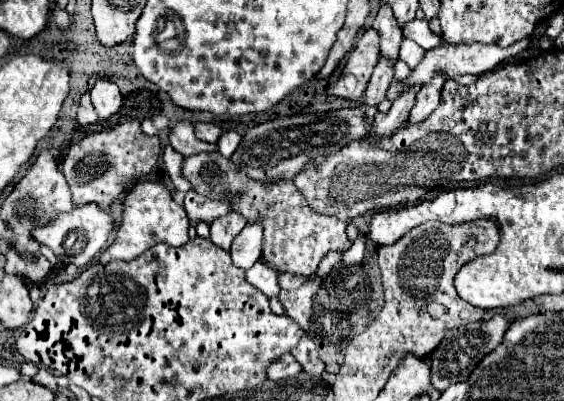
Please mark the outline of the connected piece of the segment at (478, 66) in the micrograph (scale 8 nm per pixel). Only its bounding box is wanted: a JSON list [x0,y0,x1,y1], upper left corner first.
[386,37,530,101]

